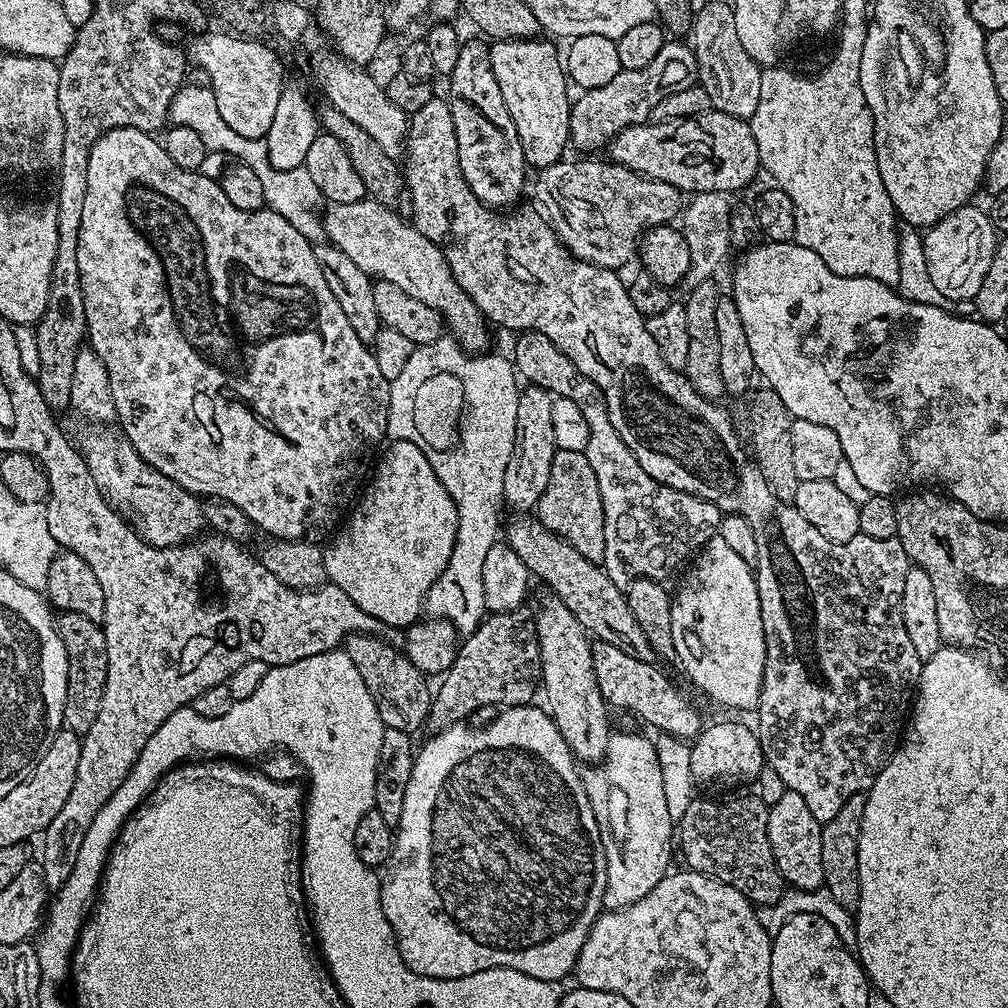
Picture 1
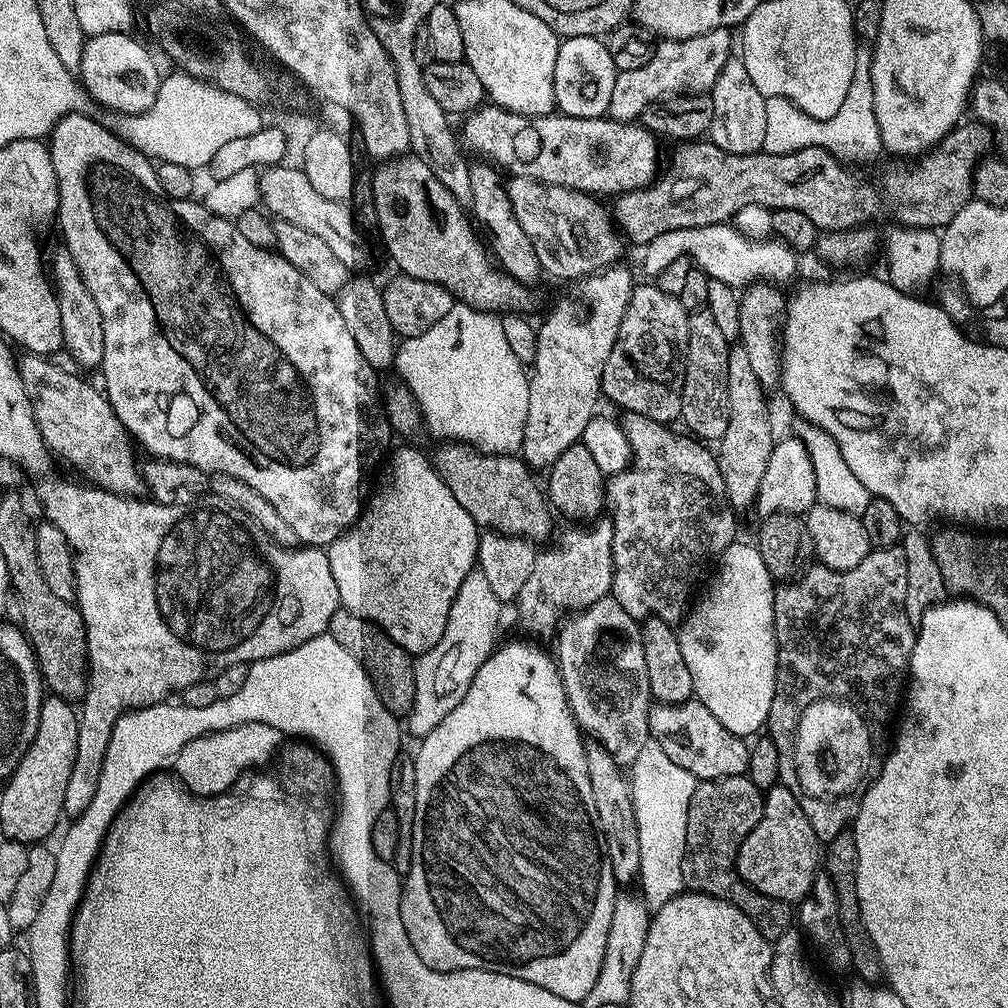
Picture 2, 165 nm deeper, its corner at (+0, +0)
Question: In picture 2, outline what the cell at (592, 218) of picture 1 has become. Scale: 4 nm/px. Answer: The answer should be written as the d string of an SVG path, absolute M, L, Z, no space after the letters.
M521 176L511 177L506 191L516 221L534 242L540 267L547 275L575 282L615 265L621 259L621 235L614 227L611 213L607 213L593 195Z

